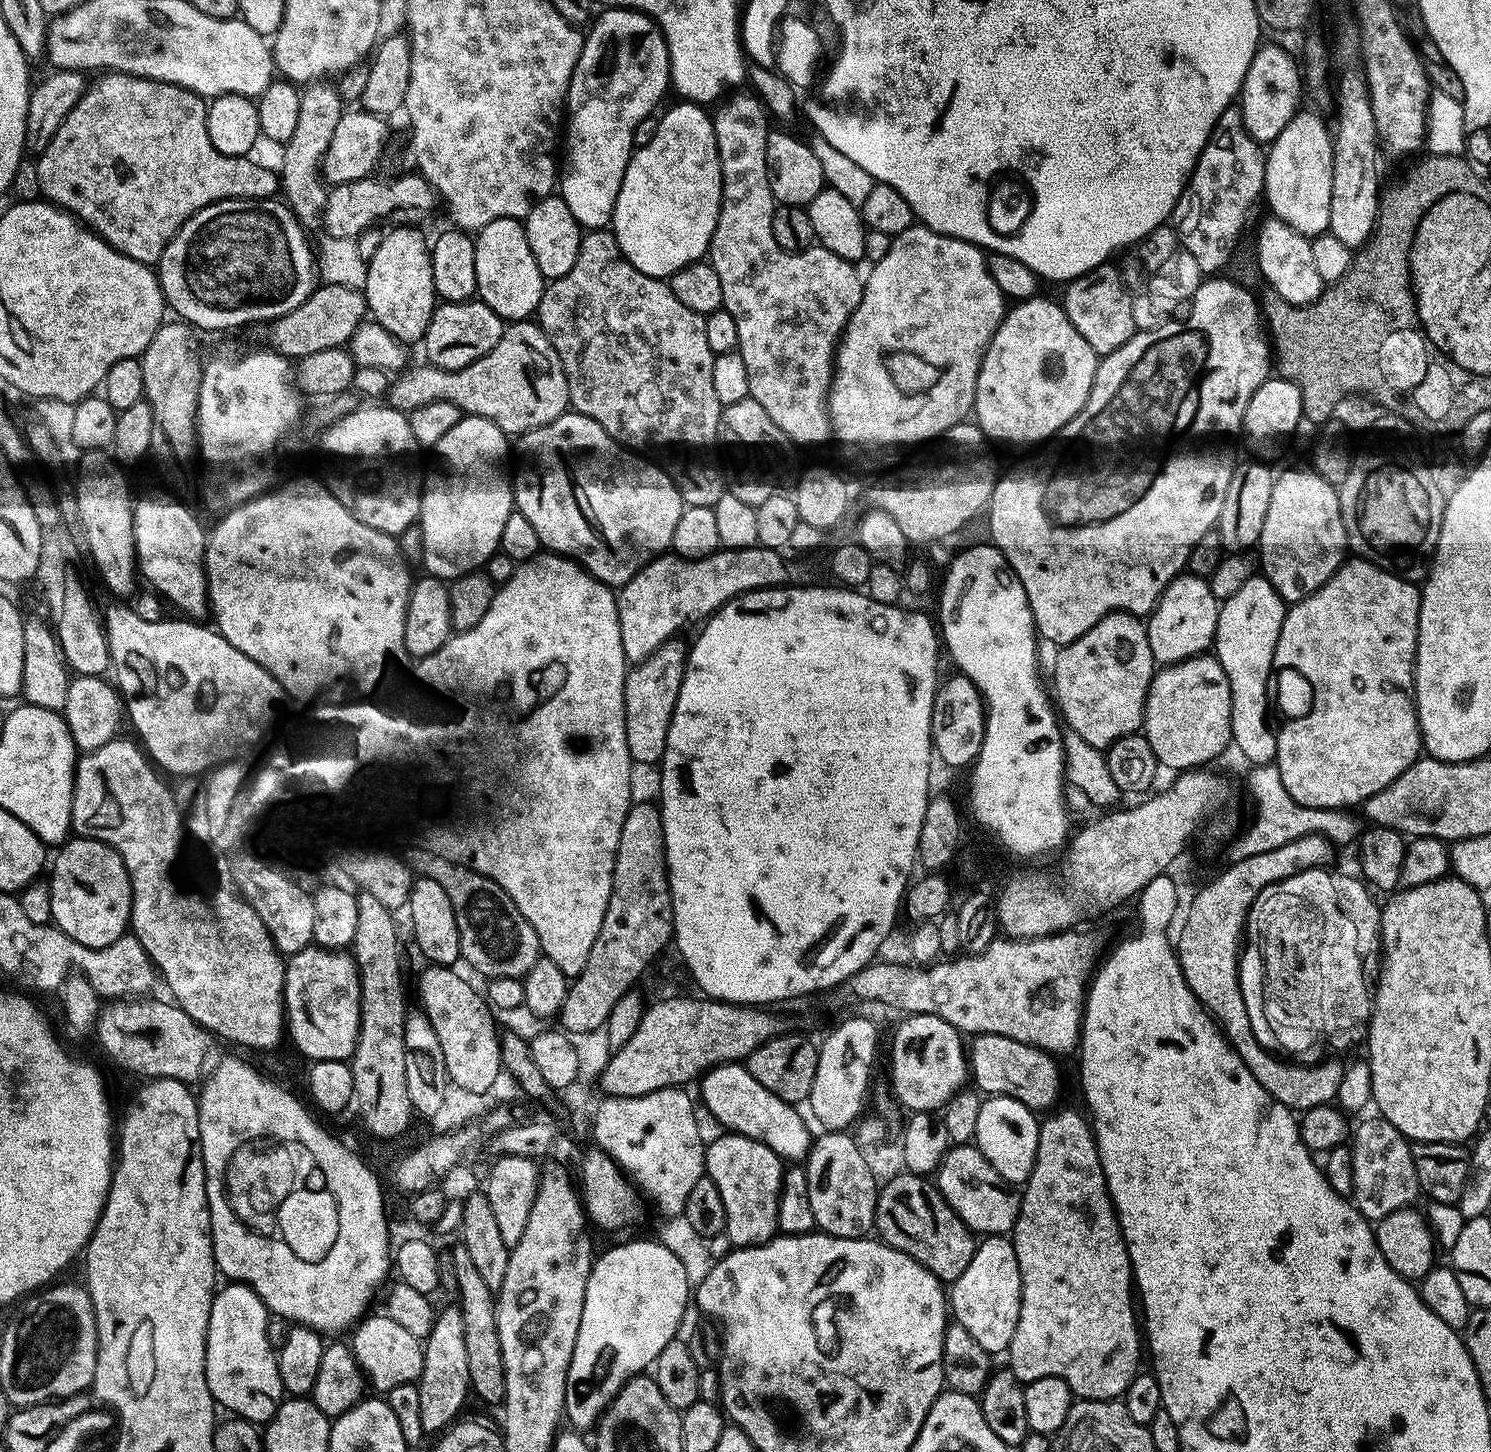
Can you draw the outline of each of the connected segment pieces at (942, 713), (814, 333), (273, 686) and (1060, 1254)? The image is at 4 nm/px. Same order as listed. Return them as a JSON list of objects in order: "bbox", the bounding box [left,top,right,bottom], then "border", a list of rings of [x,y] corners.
[{"bbox":[932,674,986,769],"border":[[[955,674],[936,689],[936,701],[932,711],[932,746],[935,755],[952,768],[967,769],[982,750],[986,705],[984,697],[970,677]]]},{"bbox":[707,95,864,445],"border":[[[729,95],[712,116],[722,166],[724,201],[707,259],[714,274],[718,274],[718,282],[722,282],[722,306],[738,325],[738,351],[742,354],[742,362],[746,362],[750,399],[770,414],[774,426],[778,426],[793,445],[824,444],[832,436],[832,423],[828,421],[828,390],[832,387],[836,345],[848,319],[864,297],[864,280],[856,273],[857,265],[853,261],[838,258],[838,254],[830,250],[813,246],[805,252],[787,252],[774,242],[772,223],[778,205],[770,190],[766,166],[770,116],[759,96],[747,95]]]},{"bbox":[102,602,286,778],"border":[[[124,602],[112,603],[116,604],[110,605],[106,610],[103,609],[102,619],[104,633],[108,636],[108,645],[110,646],[110,658],[112,659],[110,668],[113,673],[116,671],[114,684],[122,697],[127,719],[132,719],[132,724],[136,727],[137,734],[140,735],[138,737],[139,743],[142,745],[143,751],[150,757],[153,765],[159,766],[165,773],[167,773],[166,771],[173,772],[176,778],[196,778],[201,775],[199,772],[211,773],[213,768],[240,758],[247,748],[254,747],[271,730],[272,723],[276,720],[276,711],[280,708],[280,699],[285,699],[286,693],[284,687],[262,665],[254,662],[254,658],[250,658],[246,654],[242,654],[242,650],[230,646],[230,642],[226,642],[226,638],[220,635],[215,627],[209,626],[207,628],[204,622],[197,622],[192,618],[179,618],[180,620],[170,621],[171,619],[169,619],[167,622],[155,624],[154,622],[146,622],[146,618],[138,618],[135,607],[128,605],[127,608]]]},{"bbox":[1006,1108,1142,1400],"border":[[[1062,1108],[1045,1115],[1040,1120],[1038,1152],[1034,1162],[1034,1170],[1030,1174],[1027,1184],[1023,1185],[1020,1212],[1010,1233],[1014,1254],[1018,1258],[1018,1270],[1022,1278],[1022,1298],[1020,1299],[1020,1313],[1018,1314],[1018,1330],[1014,1330],[1014,1338],[1006,1353],[1006,1359],[1008,1359],[1006,1364],[1016,1379],[1024,1384],[1034,1382],[1038,1378],[1053,1376],[1054,1378],[1062,1378],[1062,1382],[1066,1382],[1066,1386],[1072,1391],[1073,1397],[1082,1400],[1115,1400],[1123,1397],[1124,1392],[1141,1367],[1139,1364],[1140,1348],[1142,1352],[1142,1332],[1138,1327],[1137,1309],[1136,1312],[1132,1309],[1132,1300],[1134,1304],[1132,1260],[1128,1256],[1128,1247],[1124,1245],[1124,1236],[1120,1233],[1120,1223],[1116,1217],[1116,1210],[1112,1206],[1112,1197],[1108,1194],[1108,1183],[1102,1170],[1094,1129],[1083,1111],[1080,1113],[1075,1112],[1072,1108]]]}]

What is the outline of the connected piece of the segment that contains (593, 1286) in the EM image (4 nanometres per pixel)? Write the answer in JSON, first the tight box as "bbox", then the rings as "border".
{"bbox":[566,1238,690,1429],"border":[[[656,1238],[650,1240],[632,1240],[625,1248],[608,1248],[604,1253],[597,1255],[592,1261],[590,1278],[586,1282],[586,1298],[582,1306],[582,1322],[578,1322],[578,1342],[574,1346],[574,1354],[570,1358],[570,1370],[568,1371],[568,1398],[566,1401],[566,1420],[573,1429],[581,1429],[581,1424],[587,1424],[588,1429],[595,1429],[600,1415],[608,1408],[608,1401],[616,1397],[616,1392],[622,1390],[625,1379],[628,1377],[641,1375],[644,1368],[649,1367],[650,1362],[655,1361],[657,1355],[664,1349],[664,1345],[669,1344],[674,1339],[672,1328],[680,1324],[680,1311],[690,1304],[690,1285],[687,1280],[686,1271],[678,1258],[672,1256],[666,1246],[659,1243]]]}

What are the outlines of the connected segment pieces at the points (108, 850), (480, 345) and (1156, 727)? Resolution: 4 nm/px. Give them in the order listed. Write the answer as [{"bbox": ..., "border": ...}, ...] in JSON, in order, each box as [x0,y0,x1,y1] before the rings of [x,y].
[{"bbox":[51,838,132,948],"border":[[[72,838],[59,849],[56,861],[51,861],[52,907],[51,923],[60,931],[66,933],[74,942],[78,942],[87,948],[105,948],[129,931],[132,918],[132,887],[126,866],[122,858],[116,853],[116,849],[109,844],[103,844],[97,840],[85,840],[83,838]]]},{"bbox":[422,298,505,370],"border":[[[478,298],[462,302],[437,303],[422,341],[424,352],[428,355],[425,356],[427,363],[442,370],[462,370],[462,366],[478,362],[482,354],[490,354],[490,350],[498,346],[505,327],[505,321]]]},{"bbox":[1142,655,1232,770],"border":[[[1215,655],[1192,656],[1177,664],[1161,667],[1150,682],[1148,697],[1144,703],[1144,722],[1142,735],[1148,739],[1157,761],[1175,770],[1195,770],[1201,766],[1211,765],[1215,756],[1223,754],[1232,744],[1232,727],[1230,726],[1230,682],[1226,670],[1216,661]]]}]

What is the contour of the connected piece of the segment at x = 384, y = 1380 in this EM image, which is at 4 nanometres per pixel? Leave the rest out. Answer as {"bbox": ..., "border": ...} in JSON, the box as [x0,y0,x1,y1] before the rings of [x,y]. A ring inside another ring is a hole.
{"bbox":[350,1314,424,1394],"border":[[[383,1314],[365,1315],[359,1324],[351,1329],[350,1347],[358,1366],[364,1372],[364,1379],[377,1388],[377,1393],[387,1394],[394,1386],[416,1384],[422,1374],[424,1344],[421,1337],[409,1334],[398,1322]]]}

